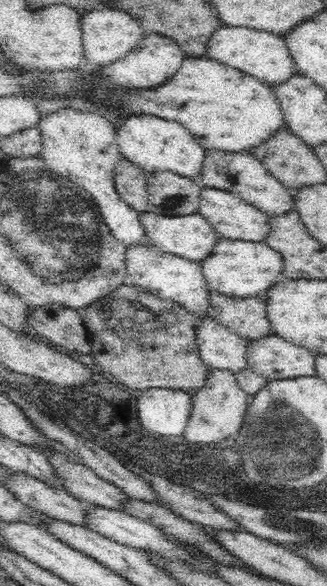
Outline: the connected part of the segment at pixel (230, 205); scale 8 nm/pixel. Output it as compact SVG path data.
M203 187L199 214L209 221L213 229L221 233L223 239L231 241L264 242L271 230L270 218L265 212L243 201L239 196L217 188Z

